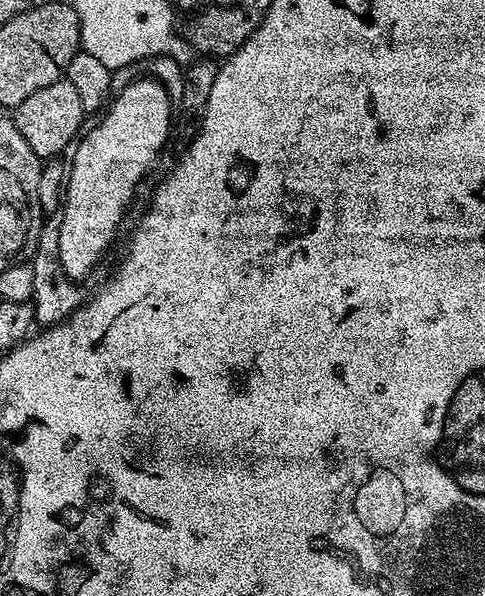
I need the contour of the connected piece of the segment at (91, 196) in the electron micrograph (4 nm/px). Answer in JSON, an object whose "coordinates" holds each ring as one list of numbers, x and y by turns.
{"coordinates":[[140,78,124,87,120,94,105,107,102,119,77,139,75,158,68,164,68,177,64,187,64,201,60,207,63,223,60,226,60,264,69,278,81,280,102,258,102,253,110,246,126,205,134,198,142,177,150,170,150,165,158,158,172,134,172,98,156,80]]}

